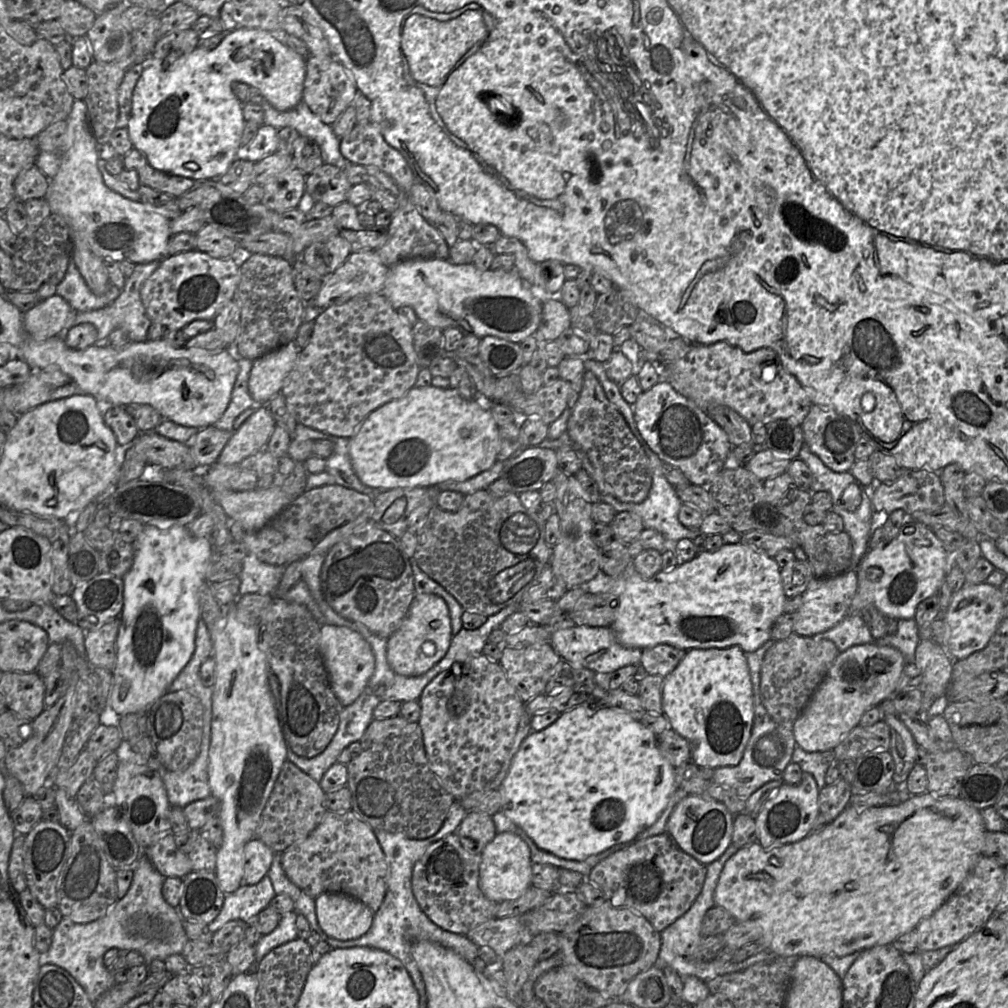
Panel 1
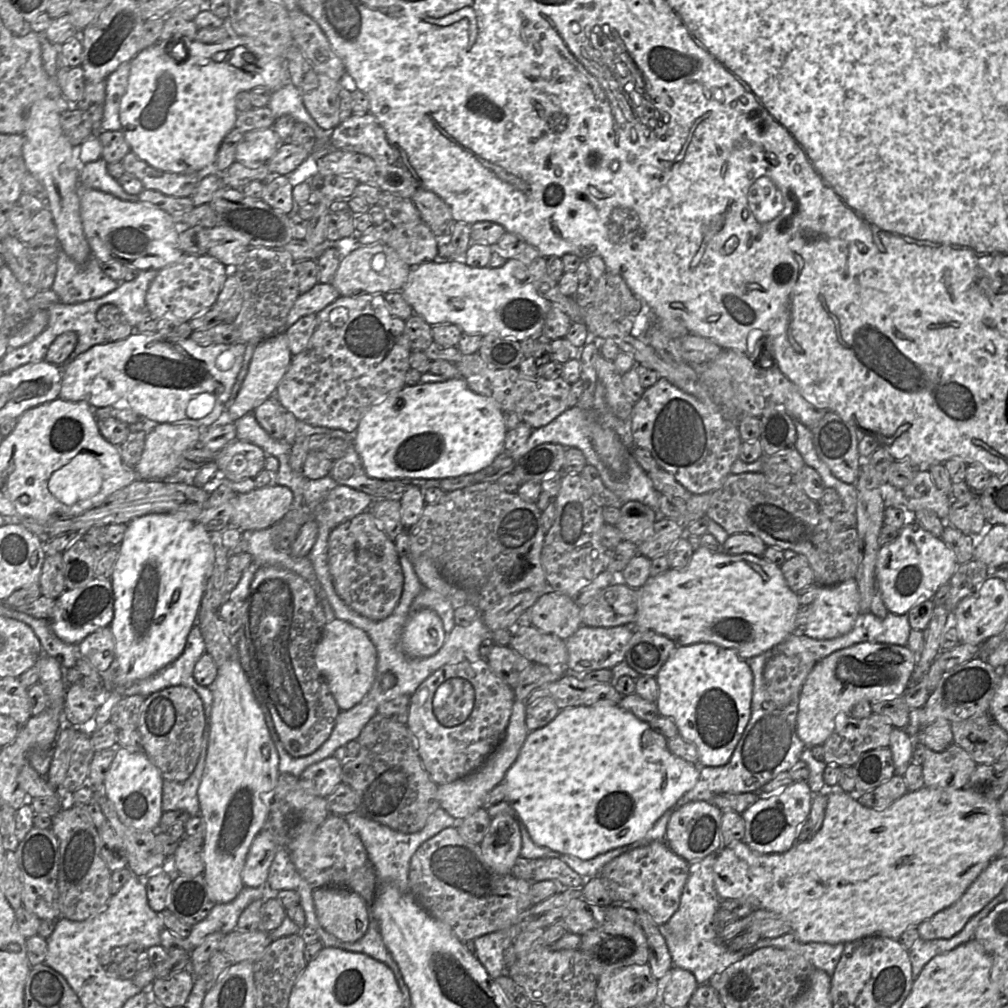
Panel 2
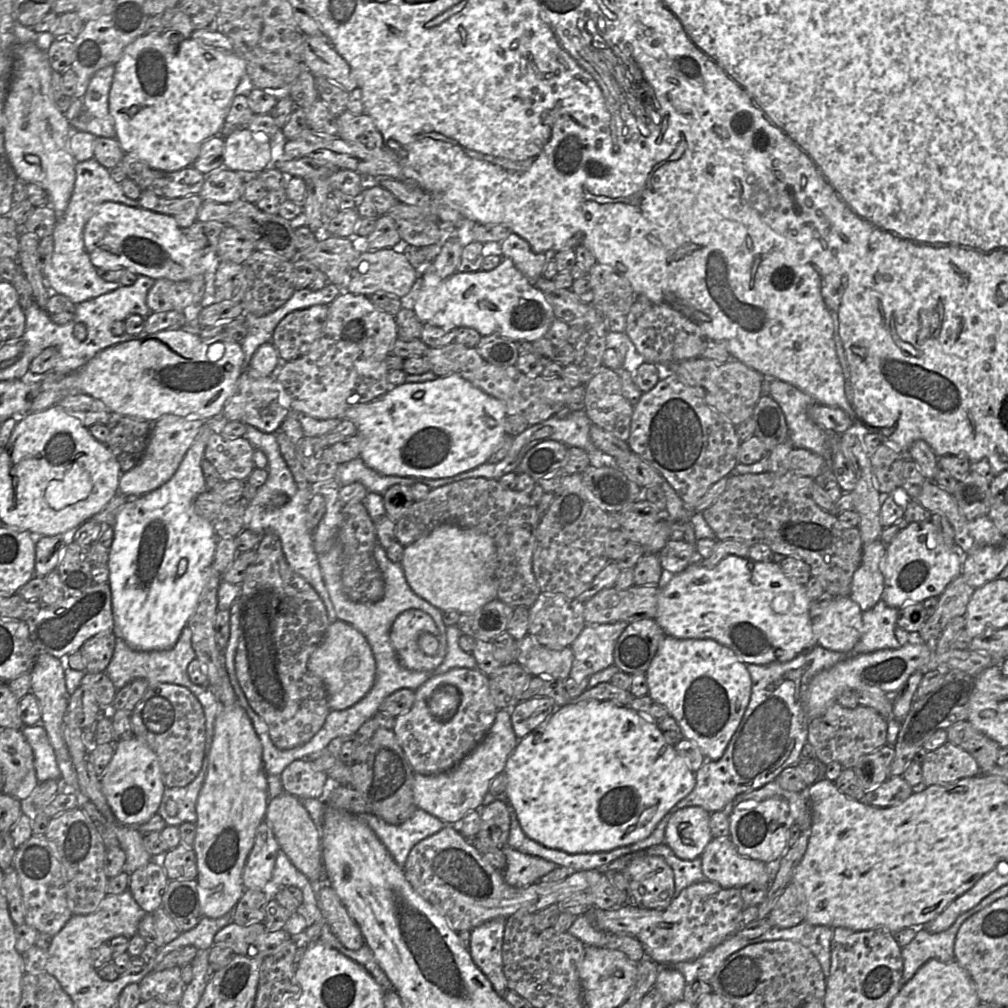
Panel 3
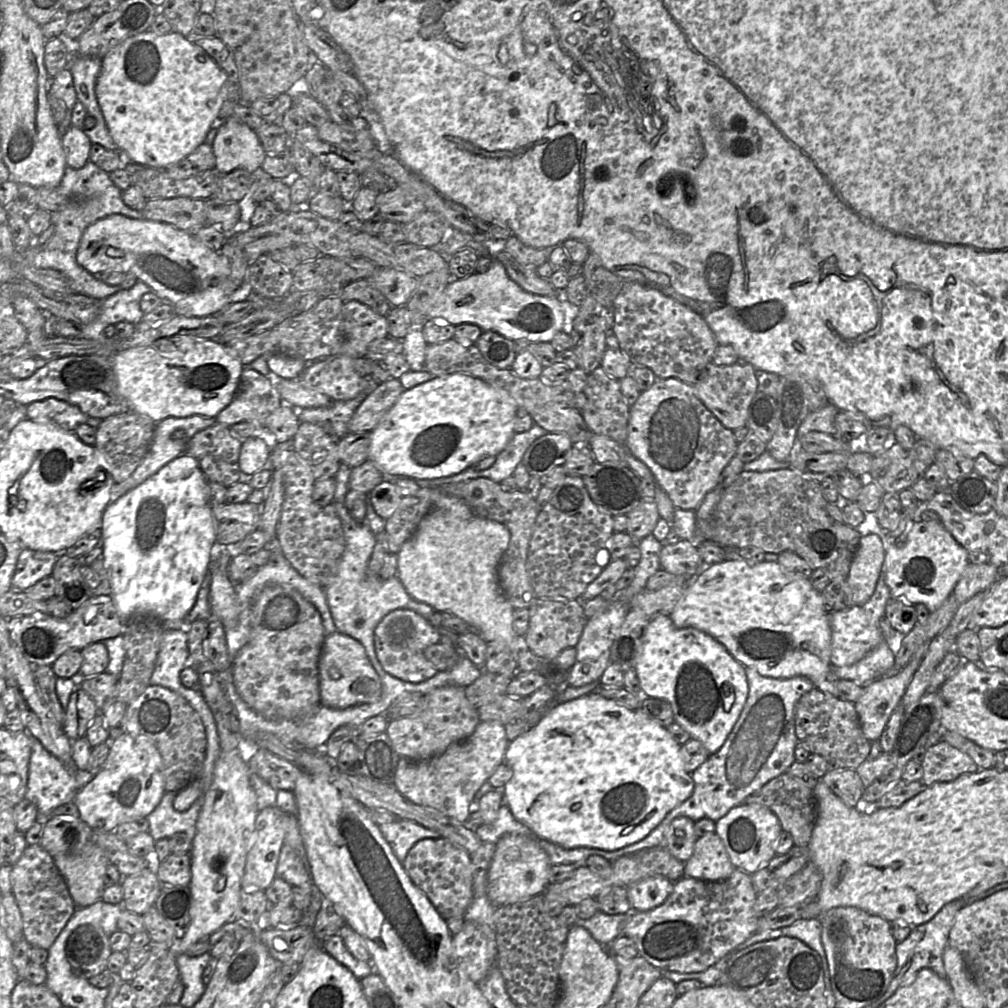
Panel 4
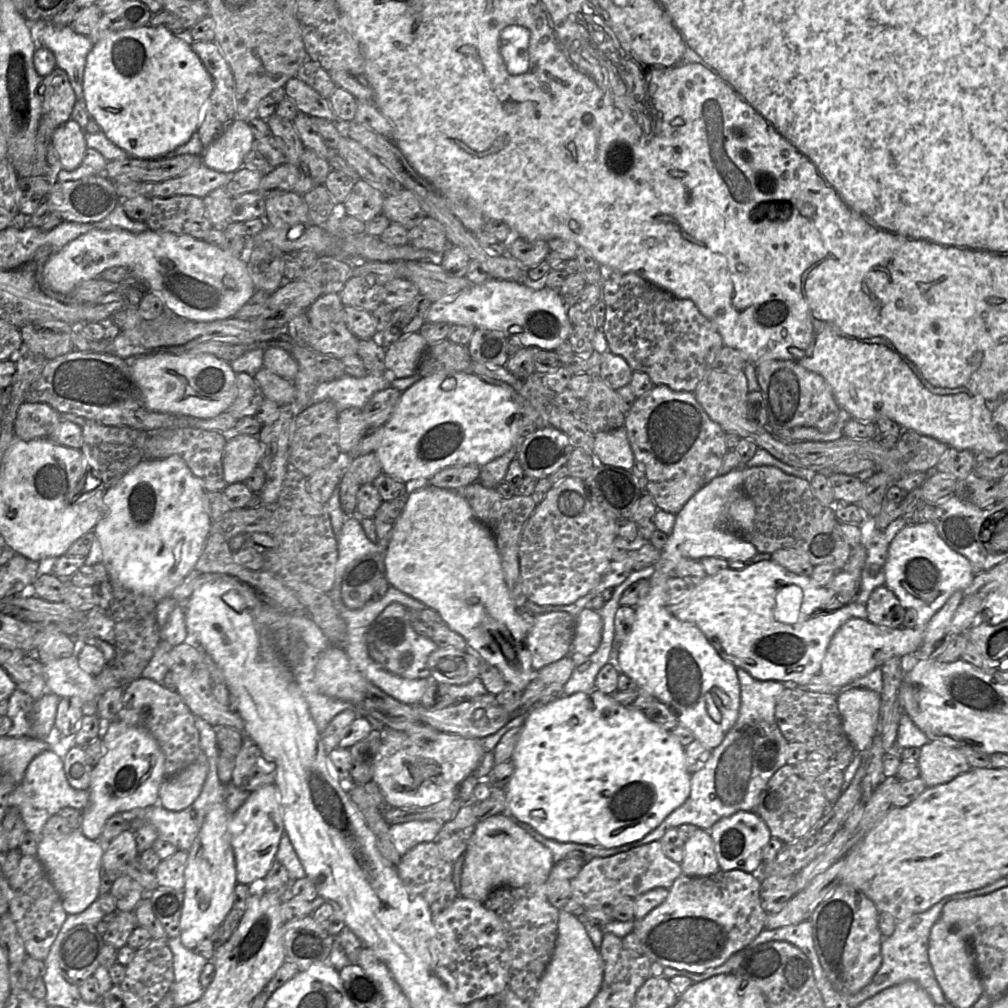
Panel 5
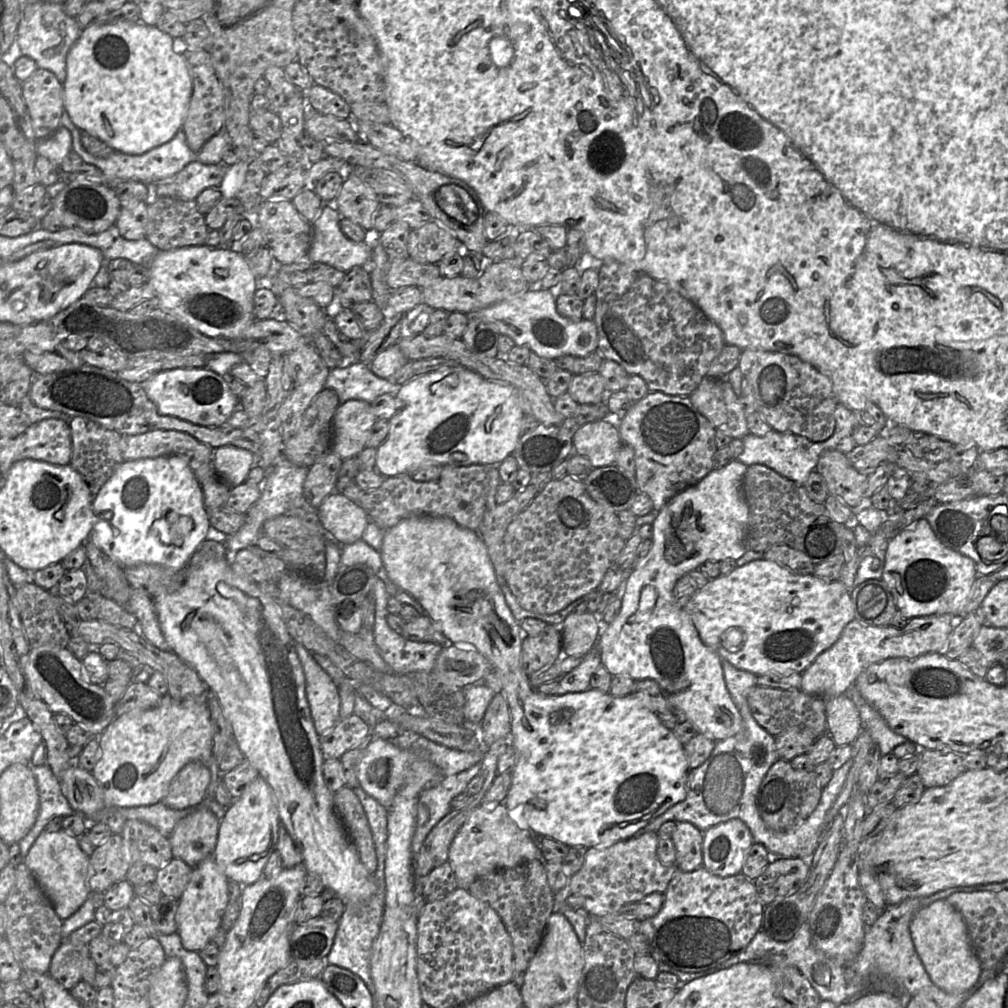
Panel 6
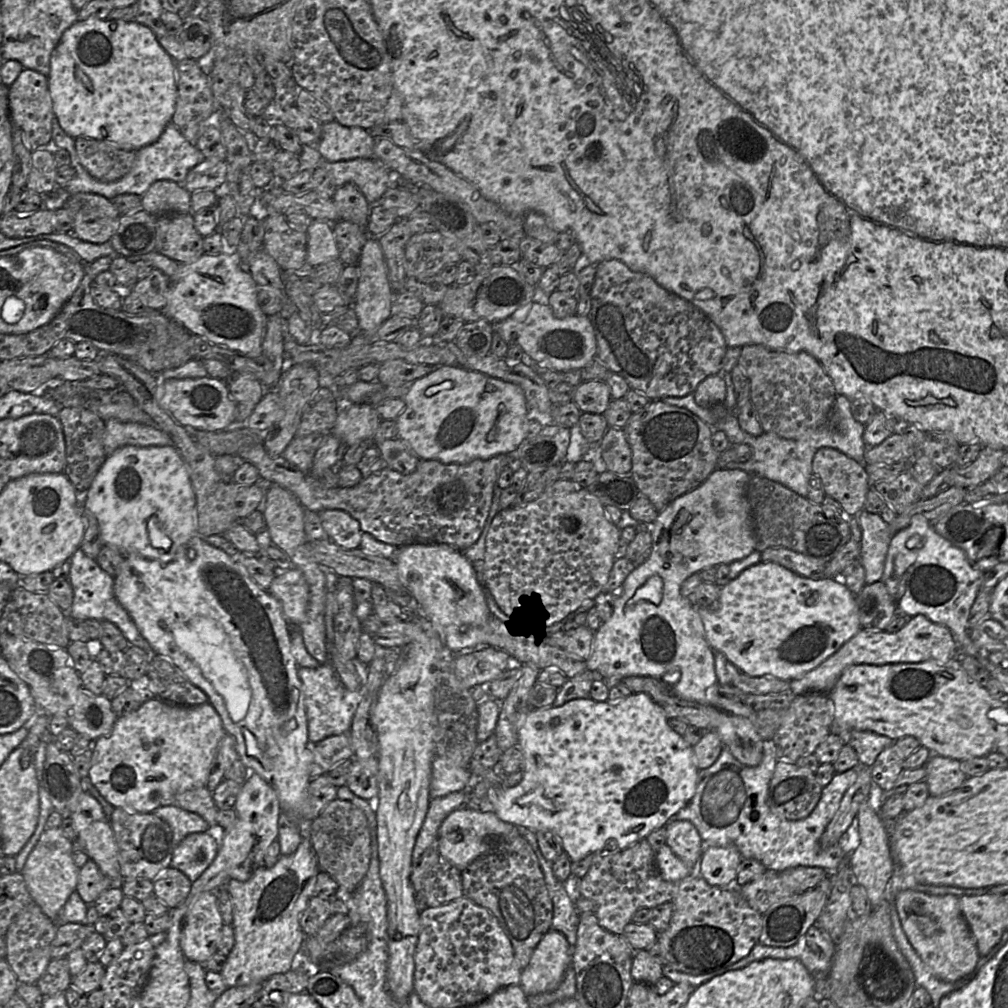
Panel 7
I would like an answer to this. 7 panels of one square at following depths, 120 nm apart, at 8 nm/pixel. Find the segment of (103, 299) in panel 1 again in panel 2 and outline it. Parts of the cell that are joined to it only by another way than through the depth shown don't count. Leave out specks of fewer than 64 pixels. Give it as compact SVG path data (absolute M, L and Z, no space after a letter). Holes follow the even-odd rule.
M61 250L51 289L58 295L61 303L76 304L101 298L117 289L119 284L102 271L101 263L94 256L81 265Z

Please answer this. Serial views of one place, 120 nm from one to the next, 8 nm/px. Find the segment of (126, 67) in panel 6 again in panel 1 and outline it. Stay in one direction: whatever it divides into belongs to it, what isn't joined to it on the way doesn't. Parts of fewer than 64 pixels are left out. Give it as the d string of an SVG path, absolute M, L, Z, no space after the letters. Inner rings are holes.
M237 27L225 34L224 39L214 49L203 49L199 46L189 53L184 53L173 59L173 62L164 68L163 59L147 58L142 63L145 63L142 74L140 75L132 96L131 115L128 122L128 132L133 148L136 148L144 154L149 164L156 170L169 173L172 175L191 178L196 182L219 180L231 166L231 164L239 159L239 152L241 149L241 136L245 125L243 117L243 104L236 98L232 92L232 83L235 81L249 84L260 90L265 100L267 100L274 108L279 111L287 111L294 108L303 100L303 88L306 75L306 62L307 59L303 58L300 54L292 49L278 42L272 37L270 32L259 29L249 29Z

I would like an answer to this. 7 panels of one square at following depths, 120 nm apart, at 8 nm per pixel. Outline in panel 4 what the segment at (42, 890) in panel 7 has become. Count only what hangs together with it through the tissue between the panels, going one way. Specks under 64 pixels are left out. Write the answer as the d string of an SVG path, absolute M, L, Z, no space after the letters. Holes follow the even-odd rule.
M91 841L80 855L52 857L66 881L76 909L88 907L101 899L109 860L97 844Z

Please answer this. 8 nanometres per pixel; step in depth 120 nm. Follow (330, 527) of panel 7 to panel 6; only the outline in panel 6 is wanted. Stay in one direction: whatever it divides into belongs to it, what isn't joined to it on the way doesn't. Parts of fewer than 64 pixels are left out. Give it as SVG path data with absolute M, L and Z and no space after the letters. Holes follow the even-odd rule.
M339 492L328 495L317 507L317 513L326 533L340 545L361 539L369 522L367 513Z

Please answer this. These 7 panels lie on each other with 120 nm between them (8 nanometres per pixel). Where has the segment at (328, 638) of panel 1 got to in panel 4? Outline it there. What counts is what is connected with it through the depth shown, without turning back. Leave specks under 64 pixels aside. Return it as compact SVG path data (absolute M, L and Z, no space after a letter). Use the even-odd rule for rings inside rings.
M339 631L324 637L318 661L318 681L320 703L332 708L374 703L382 696L381 680L364 646L358 640Z

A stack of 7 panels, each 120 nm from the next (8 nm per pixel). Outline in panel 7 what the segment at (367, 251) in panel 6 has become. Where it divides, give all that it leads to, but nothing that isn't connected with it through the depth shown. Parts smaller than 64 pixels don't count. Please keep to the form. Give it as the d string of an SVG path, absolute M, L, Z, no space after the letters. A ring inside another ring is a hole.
M313 219L307 232L306 262L312 266L339 258L333 224L320 219Z

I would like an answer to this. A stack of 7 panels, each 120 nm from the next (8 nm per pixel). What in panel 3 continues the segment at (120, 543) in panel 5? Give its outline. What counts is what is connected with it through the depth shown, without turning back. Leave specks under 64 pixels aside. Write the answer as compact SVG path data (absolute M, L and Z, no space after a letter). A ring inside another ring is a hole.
M223 415L208 420L200 429L174 475L159 488L130 499L117 514L112 528L114 539L109 549L108 584L112 596L113 633L138 651L172 648L193 615L198 599L212 570L217 535L212 525L195 511L196 497L206 489L202 471L209 437L221 433L228 421Z

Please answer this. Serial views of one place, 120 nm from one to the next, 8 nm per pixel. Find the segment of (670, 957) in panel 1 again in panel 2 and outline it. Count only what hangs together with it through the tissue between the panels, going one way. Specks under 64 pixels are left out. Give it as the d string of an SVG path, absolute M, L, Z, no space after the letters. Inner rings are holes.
M722 848L702 860L689 863L689 876L681 895L679 908L666 924L658 926L666 941L673 965L693 973L699 985L708 983L713 975L721 973L752 951L752 947L749 946L731 951L719 936L721 925L716 922L715 913L721 899L715 890L713 866Z

